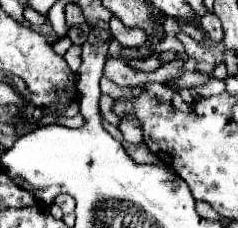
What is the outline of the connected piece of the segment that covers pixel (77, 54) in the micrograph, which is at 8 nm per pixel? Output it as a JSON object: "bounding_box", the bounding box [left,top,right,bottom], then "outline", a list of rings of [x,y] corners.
{"bounding_box":[64,45,82,73],"outline":[[[72,45],[64,55],[64,58],[73,73],[76,73],[81,65],[82,46]]]}

